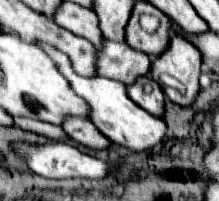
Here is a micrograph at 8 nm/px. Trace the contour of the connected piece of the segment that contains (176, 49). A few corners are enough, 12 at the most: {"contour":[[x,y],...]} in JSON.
{"contour":[[172,33],[166,51],[152,59],[150,77],[162,73],[186,87],[162,85],[170,101],[190,105],[198,85],[200,51]]}

